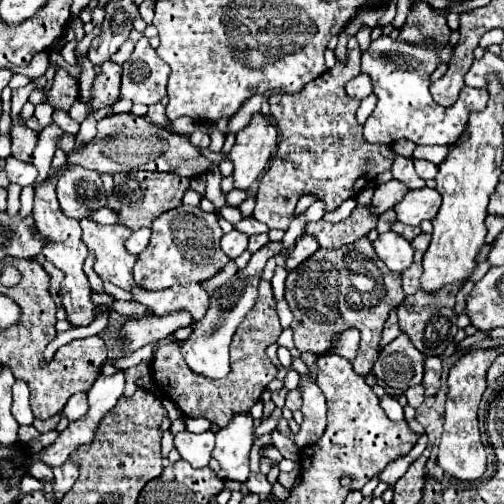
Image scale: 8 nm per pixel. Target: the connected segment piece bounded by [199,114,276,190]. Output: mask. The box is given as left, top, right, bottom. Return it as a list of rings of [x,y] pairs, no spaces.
[[[256,114],[252,122],[236,134],[236,144],[228,154],[215,153],[208,148],[199,150],[203,156],[214,162],[230,160],[234,164],[234,188],[248,190],[268,164],[274,148],[276,128],[268,122],[266,116]]]

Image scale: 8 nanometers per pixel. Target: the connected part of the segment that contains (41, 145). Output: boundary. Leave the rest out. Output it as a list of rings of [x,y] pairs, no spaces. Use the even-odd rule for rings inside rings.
[[[50,124],[46,130],[40,132],[38,136],[38,146],[34,150],[34,156],[32,156],[32,164],[36,166],[38,170],[38,177],[32,184],[32,187],[36,189],[40,183],[46,180],[48,176],[48,170],[50,170],[50,164],[52,164],[52,158],[54,158],[54,152],[56,152],[56,144],[62,136],[62,128],[58,124]]]

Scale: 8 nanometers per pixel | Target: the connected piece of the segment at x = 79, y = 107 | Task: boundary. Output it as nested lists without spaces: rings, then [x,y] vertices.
[[[78,100],[78,102],[74,102],[74,106],[70,108],[70,116],[72,116],[76,122],[82,122],[82,120],[86,120],[86,118],[90,116],[90,110],[88,110],[88,106],[86,106],[82,100]]]

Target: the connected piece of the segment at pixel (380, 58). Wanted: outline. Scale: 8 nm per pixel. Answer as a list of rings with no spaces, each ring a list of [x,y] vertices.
[[[380,36],[370,44],[370,48],[362,54],[362,70],[372,78],[378,104],[364,124],[364,138],[368,142],[394,144],[406,138],[414,144],[450,146],[460,138],[468,122],[468,114],[486,106],[486,90],[467,86],[462,89],[454,106],[444,108],[440,104],[432,104],[432,94],[429,92],[430,74],[442,60],[448,60],[450,54],[450,46],[434,52],[418,50],[418,46],[402,46],[402,42],[392,40],[390,36]]]

